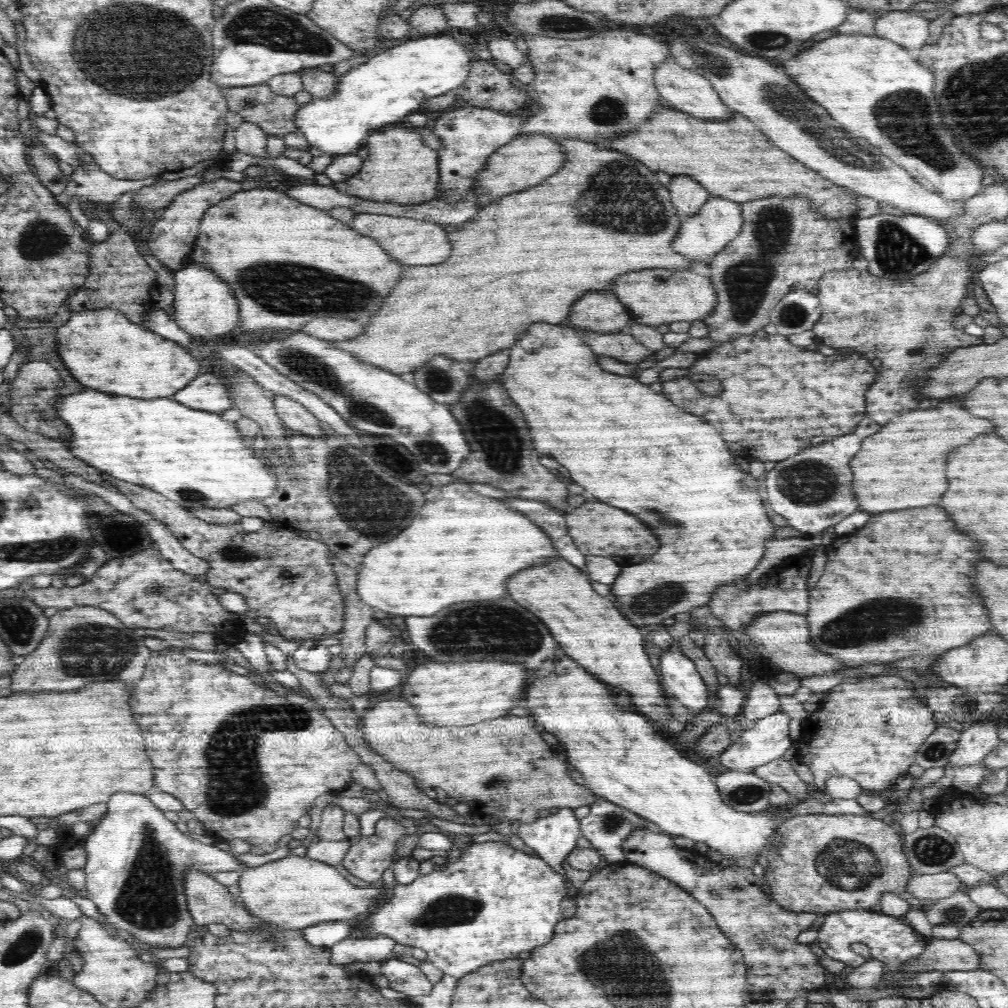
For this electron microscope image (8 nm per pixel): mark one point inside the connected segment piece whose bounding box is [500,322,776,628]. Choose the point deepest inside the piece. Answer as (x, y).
(634, 449)

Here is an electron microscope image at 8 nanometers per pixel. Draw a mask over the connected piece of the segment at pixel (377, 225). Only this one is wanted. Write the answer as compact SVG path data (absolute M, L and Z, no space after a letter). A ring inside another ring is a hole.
M362 213L354 214L354 220L349 226L352 226L356 232L362 232L362 236L370 236L370 238L378 241L378 244L382 245L382 249L386 249L390 256L400 263L410 264L410 266L440 264L452 254L452 248L448 242L448 233L444 231L442 225L436 224L436 222Z

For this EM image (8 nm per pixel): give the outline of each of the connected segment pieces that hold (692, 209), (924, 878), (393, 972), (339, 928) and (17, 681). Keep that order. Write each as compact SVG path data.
M676 175L668 186L672 205L682 216L692 216L710 198L710 192L688 175Z
M951 872L941 874L920 874L910 877L910 882L906 884L906 889L910 895L918 897L920 901L924 899L938 900L938 898L948 898L958 892L958 890L968 890L968 886Z
M386 959L379 974L386 976L392 990L402 992L406 997L426 995L433 987L433 982L419 967L398 959Z
M348 920L320 922L299 931L304 935L306 942L324 949L331 948L355 934L353 921Z
M83 604L82 606L74 608L58 609L58 612L48 618L48 621L50 621L50 626L48 626L48 632L44 637L44 640L40 641L36 650L27 654L25 659L18 666L15 666L14 672L12 672L10 676L10 678L12 678L12 692L44 692L44 690L48 690L48 692L64 692L64 690L76 690L76 688L82 688L82 686L86 686L86 684L90 684L90 682L103 683L120 680L120 682L130 684L130 682L134 682L134 680L140 680L140 678L142 678L142 674L144 674L146 668L146 662L151 657L151 650L144 642L145 637L139 632L135 632L135 629L128 628L125 624L122 624L122 621L111 612Z

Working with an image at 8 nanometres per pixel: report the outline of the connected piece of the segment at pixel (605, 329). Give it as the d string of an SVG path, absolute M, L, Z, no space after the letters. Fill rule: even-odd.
M592 292L582 296L582 300L574 304L568 320L574 326L598 333L620 332L632 322L630 314L612 292Z

